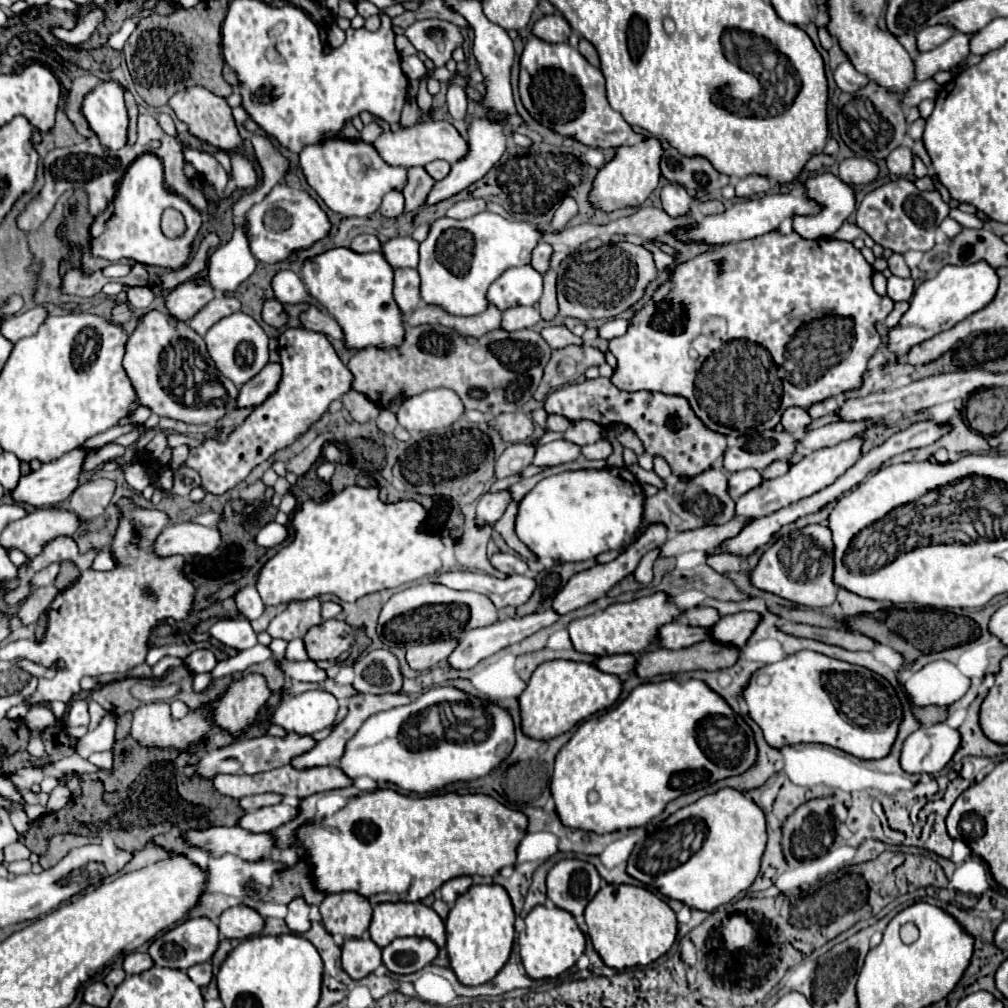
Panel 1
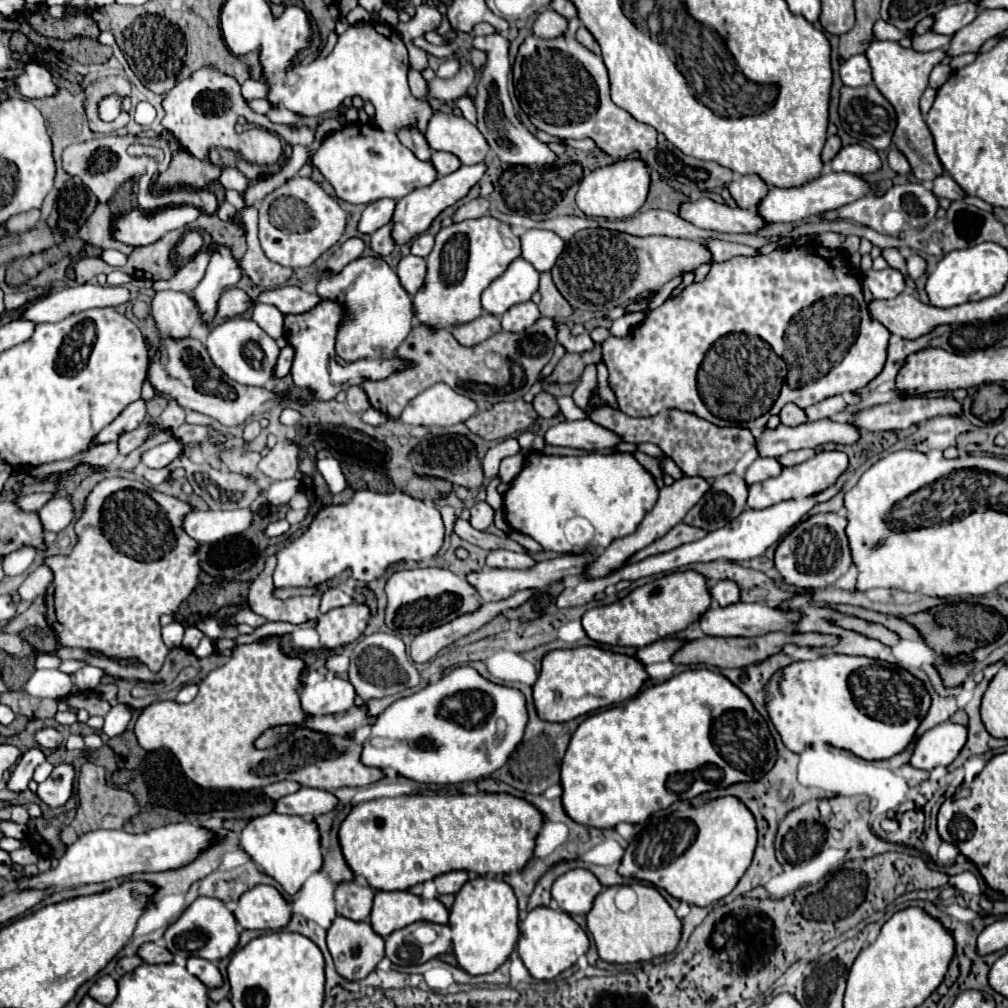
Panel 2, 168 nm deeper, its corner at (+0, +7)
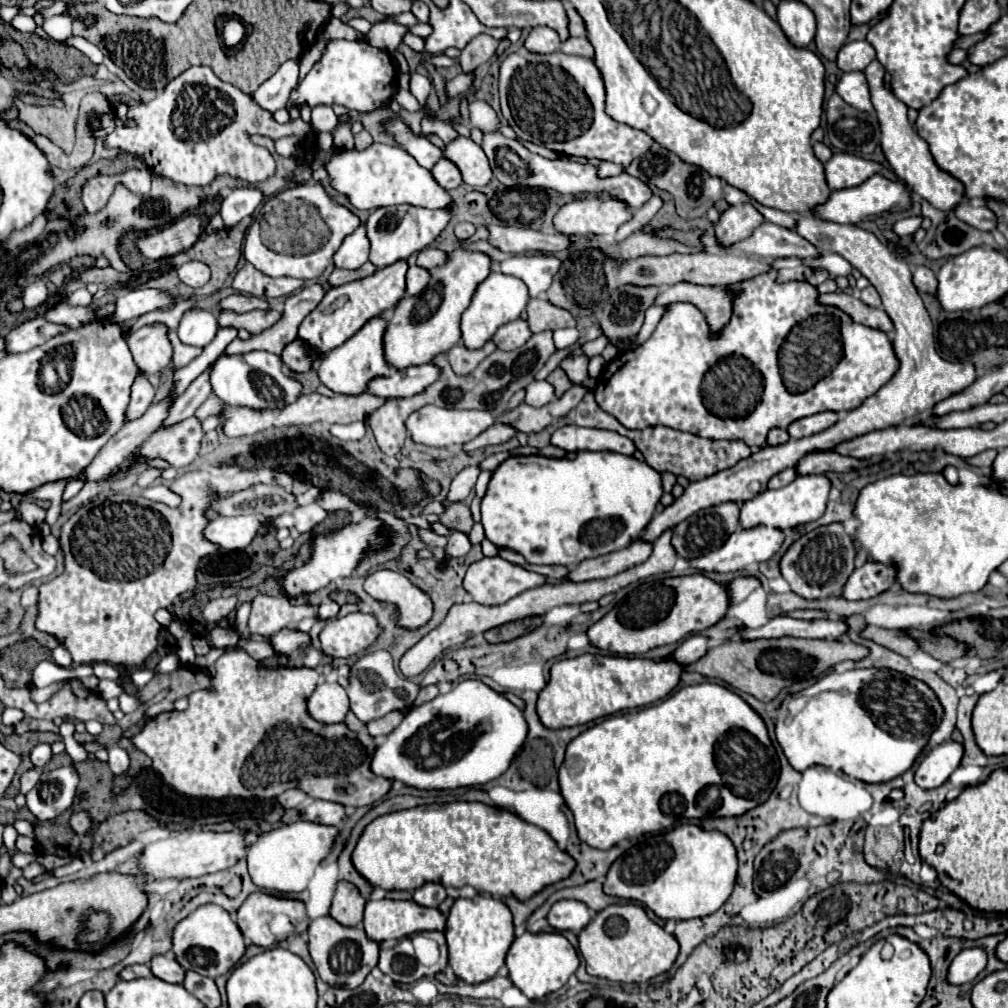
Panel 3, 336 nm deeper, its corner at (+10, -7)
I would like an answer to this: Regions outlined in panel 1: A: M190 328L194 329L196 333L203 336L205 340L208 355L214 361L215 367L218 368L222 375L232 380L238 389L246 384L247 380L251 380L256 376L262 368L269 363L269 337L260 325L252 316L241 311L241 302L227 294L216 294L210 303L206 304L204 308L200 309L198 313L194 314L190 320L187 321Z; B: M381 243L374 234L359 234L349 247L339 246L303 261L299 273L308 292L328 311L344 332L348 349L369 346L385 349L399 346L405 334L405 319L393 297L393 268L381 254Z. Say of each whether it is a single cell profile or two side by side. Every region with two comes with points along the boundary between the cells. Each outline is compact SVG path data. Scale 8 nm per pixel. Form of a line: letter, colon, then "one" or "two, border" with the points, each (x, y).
A: two, border (240, 311), (237, 310), (222, 316), (205, 332), (203, 337)
B: two, border (348, 247), (361, 252), (380, 251)

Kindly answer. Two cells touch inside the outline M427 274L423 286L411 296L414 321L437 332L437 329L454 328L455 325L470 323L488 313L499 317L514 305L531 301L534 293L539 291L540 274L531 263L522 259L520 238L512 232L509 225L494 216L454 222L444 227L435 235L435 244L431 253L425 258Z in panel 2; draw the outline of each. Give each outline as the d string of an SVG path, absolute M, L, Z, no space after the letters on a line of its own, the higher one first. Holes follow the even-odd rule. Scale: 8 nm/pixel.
M494 216L454 222L435 235L435 244L425 258L427 274L423 286L411 296L414 321L437 332L470 323L483 315L481 296L508 265L521 256L520 238L509 225Z
M522 256L514 259L482 293L483 313L500 318L510 307L531 301L534 293L539 291L539 277L535 267Z

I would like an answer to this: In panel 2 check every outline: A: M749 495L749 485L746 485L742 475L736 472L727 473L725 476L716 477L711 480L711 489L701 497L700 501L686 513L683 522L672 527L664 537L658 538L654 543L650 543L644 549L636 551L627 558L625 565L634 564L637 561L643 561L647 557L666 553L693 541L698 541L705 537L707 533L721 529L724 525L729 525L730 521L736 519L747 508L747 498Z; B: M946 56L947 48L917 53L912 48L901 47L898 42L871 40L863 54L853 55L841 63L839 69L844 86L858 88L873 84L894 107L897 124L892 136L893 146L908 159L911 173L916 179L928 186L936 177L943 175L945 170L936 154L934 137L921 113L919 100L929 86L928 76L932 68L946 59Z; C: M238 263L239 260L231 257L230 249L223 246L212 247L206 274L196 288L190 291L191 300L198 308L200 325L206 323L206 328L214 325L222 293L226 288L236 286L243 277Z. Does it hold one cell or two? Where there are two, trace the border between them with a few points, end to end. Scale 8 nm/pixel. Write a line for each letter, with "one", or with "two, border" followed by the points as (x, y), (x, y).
A: two, border (683, 522), (699, 527), (707, 532)
B: two, border (864, 53), (869, 62), (873, 83)
C: one

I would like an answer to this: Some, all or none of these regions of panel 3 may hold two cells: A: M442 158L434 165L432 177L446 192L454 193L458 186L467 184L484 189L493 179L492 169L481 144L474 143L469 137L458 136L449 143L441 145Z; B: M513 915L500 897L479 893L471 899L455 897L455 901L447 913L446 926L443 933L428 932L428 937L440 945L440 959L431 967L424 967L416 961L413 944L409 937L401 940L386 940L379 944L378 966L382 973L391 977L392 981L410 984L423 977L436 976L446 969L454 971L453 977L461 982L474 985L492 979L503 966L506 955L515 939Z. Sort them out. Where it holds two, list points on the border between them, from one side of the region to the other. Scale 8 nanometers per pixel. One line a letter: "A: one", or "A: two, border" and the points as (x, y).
A: two, border (442, 156), (447, 158), (457, 168), (463, 183)
B: two, border (443, 932), (446, 941), (446, 965), (448, 968)

